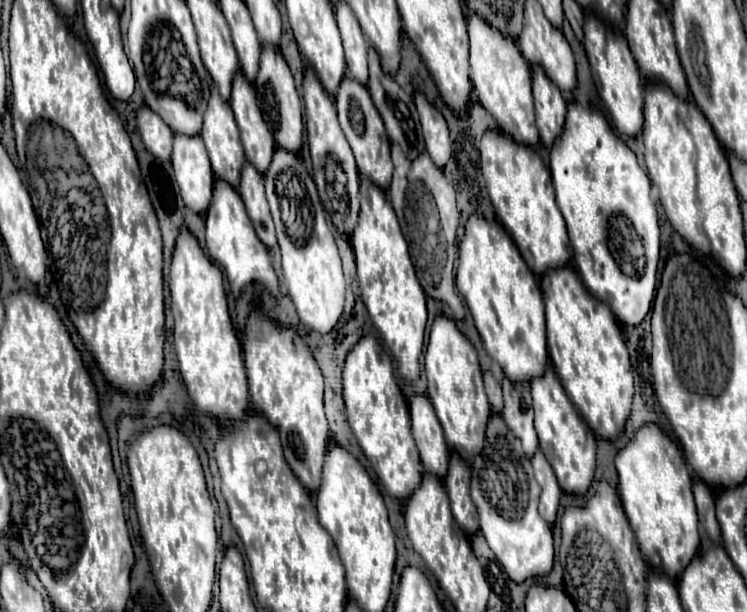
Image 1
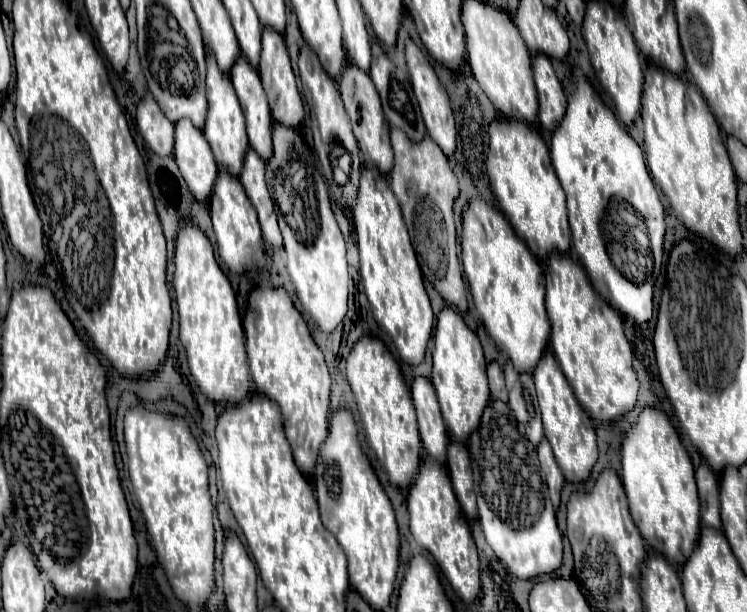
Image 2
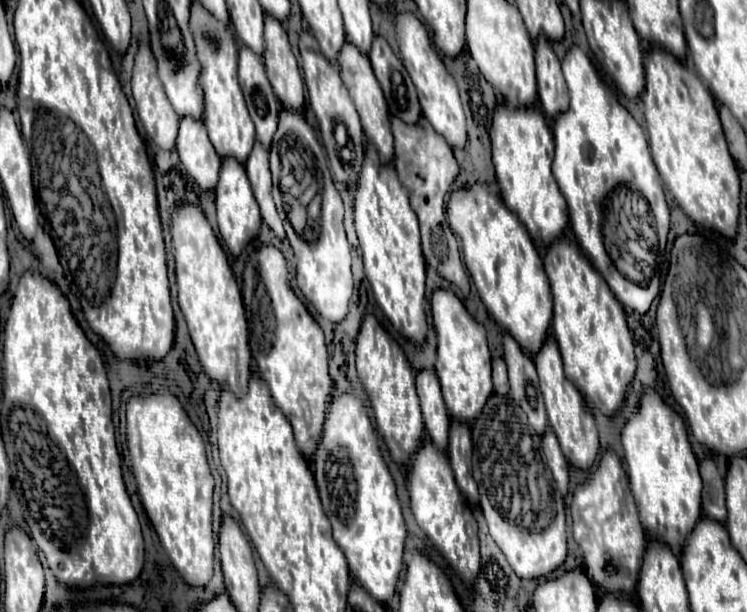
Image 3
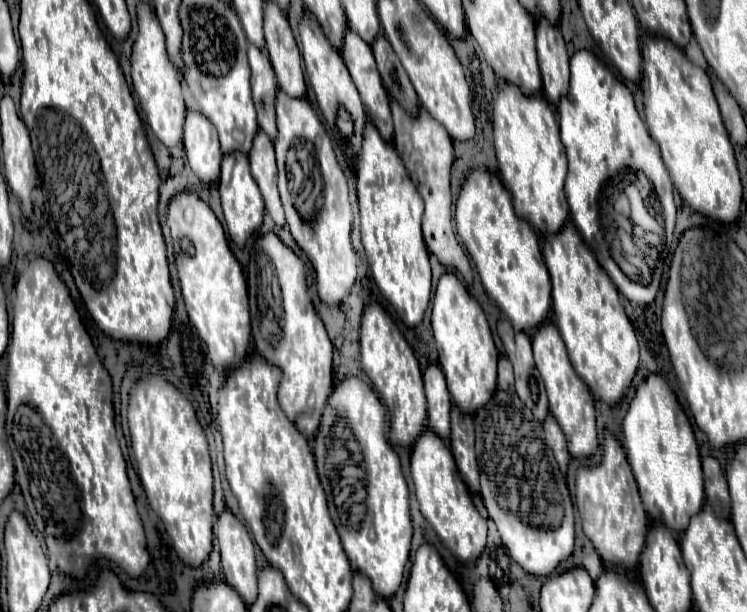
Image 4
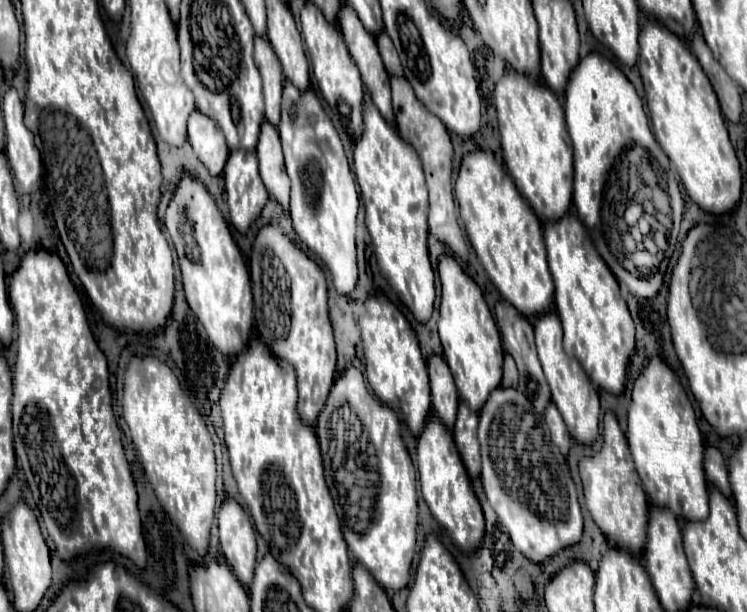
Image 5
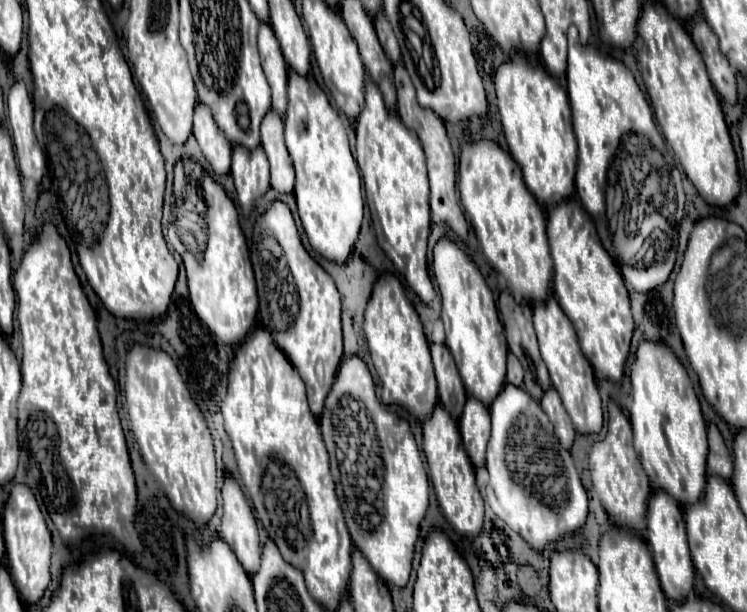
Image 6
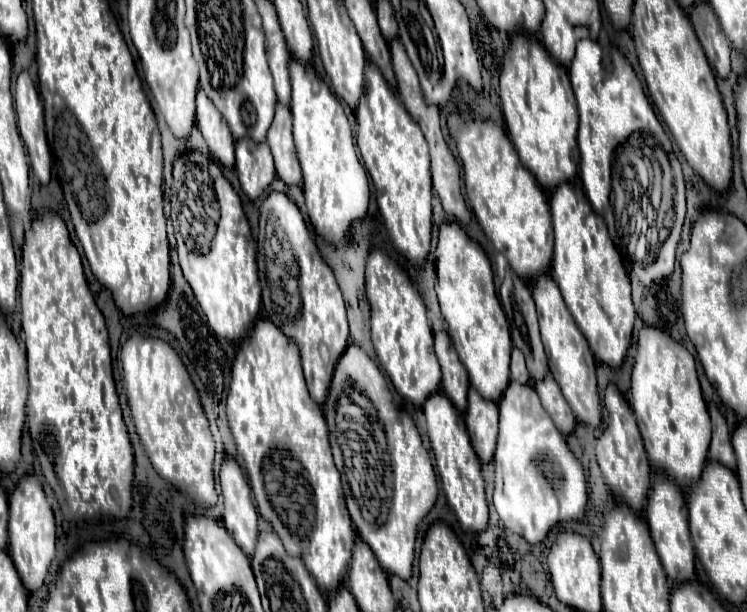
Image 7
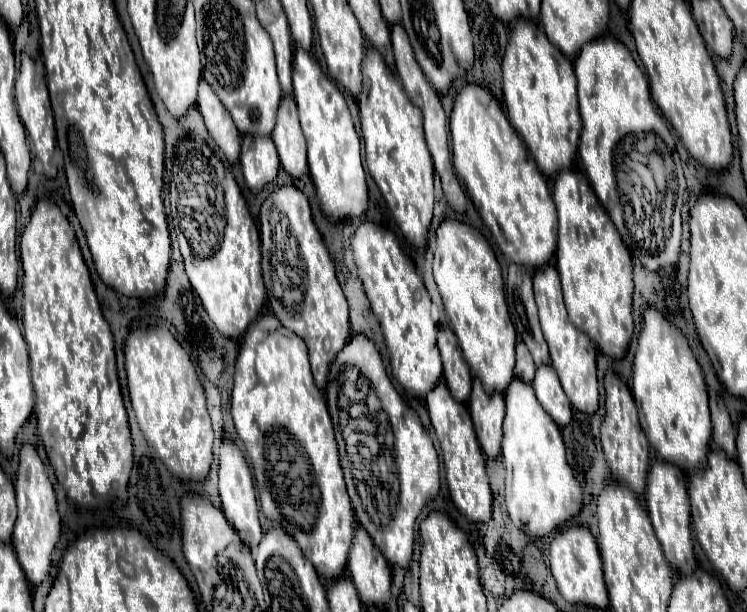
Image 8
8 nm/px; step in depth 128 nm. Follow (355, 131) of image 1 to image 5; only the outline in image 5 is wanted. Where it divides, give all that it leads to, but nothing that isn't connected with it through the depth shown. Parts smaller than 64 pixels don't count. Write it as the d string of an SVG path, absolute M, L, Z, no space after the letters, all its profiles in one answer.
M344 6L344 8L340 10L338 24L340 24L342 36L344 36L344 40L346 40L346 46L348 46L350 54L352 54L352 58L354 58L358 70L360 70L362 82L364 82L364 86L368 88L368 92L370 92L370 96L372 96L376 108L380 110L382 118L384 118L388 124L394 124L392 92L390 92L390 76L388 76L388 72L386 72L386 68L384 68L384 62L382 62L382 58L380 58L380 52L378 52L378 46L376 46L374 36L372 36L370 32L366 32L364 24L358 20L358 14L356 14L354 8L350 8L350 6Z

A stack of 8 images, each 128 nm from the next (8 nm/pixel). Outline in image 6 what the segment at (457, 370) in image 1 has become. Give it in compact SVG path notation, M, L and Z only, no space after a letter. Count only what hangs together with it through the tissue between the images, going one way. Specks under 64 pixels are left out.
M448 236L440 238L434 246L434 278L442 296L442 320L446 328L446 346L450 348L462 382L474 398L490 406L506 380L508 344L502 322L498 318L492 290L488 288L482 272L474 260Z

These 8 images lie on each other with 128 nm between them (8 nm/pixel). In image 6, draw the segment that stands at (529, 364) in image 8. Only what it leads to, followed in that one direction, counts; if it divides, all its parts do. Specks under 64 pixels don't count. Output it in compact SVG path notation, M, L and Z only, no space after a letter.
M510 352L508 354L508 374L506 374L506 382L514 384L514 386L522 386L524 380L524 372L522 372L522 364L518 362L518 358Z

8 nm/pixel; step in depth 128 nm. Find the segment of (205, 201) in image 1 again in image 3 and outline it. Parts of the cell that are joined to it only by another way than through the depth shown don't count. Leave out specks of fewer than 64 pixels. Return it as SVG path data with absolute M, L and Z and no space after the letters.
M188 116L180 120L176 150L180 154L182 166L202 190L216 188L218 172L220 172L220 156L210 144L202 120L188 118Z

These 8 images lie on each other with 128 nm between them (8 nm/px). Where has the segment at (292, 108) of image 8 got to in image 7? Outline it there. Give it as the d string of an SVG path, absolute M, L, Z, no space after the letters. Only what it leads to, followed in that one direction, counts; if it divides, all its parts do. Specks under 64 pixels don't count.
M280 102L276 104L276 116L270 126L266 142L274 154L278 178L282 178L288 186L300 184L302 182L302 168L298 162L294 138L292 138L292 112L288 106L284 106Z

